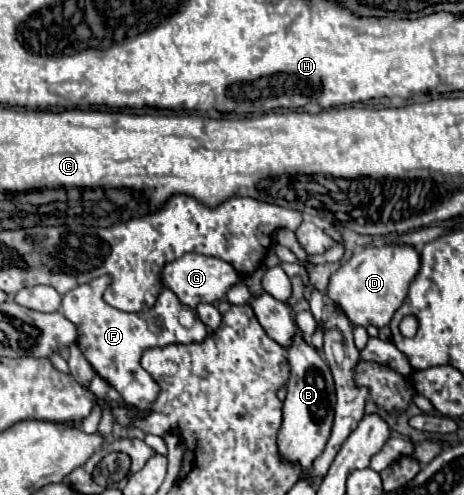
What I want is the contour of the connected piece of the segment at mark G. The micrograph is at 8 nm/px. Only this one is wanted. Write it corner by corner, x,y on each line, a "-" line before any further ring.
186,253
180,259
176,259
174,263
168,263
164,267
162,281
164,281
164,287
172,289
178,295
178,299
182,299
182,303
186,303
190,309
196,309
196,305
200,305
200,303
220,301
228,293
228,289
240,281
240,275
224,259
208,257
208,255
200,255
200,253

